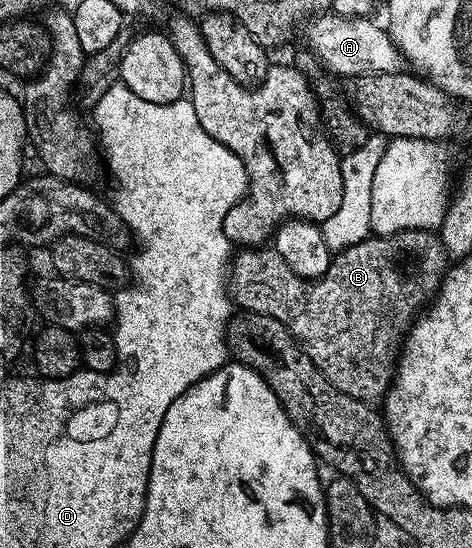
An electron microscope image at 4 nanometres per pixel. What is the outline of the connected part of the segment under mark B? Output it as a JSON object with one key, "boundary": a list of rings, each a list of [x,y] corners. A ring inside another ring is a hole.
{"boundary":[[[400,231],[394,235],[382,235],[380,237],[368,237],[358,244],[351,245],[345,251],[338,251],[332,256],[327,273],[323,277],[315,280],[300,279],[279,257],[279,253],[272,249],[241,249],[232,256],[231,262],[227,268],[227,294],[234,304],[241,306],[240,310],[254,315],[266,315],[275,317],[287,330],[293,334],[293,338],[301,344],[301,347],[311,357],[311,361],[316,367],[325,374],[327,381],[339,389],[339,393],[347,393],[347,397],[355,397],[359,401],[370,405],[376,404],[375,401],[384,400],[386,391],[389,390],[395,374],[395,357],[400,356],[401,348],[405,342],[405,337],[412,327],[414,319],[426,310],[428,304],[432,303],[437,290],[441,288],[441,283],[445,280],[445,272],[451,266],[449,255],[444,251],[444,245],[441,243],[440,234],[432,231]]]}

